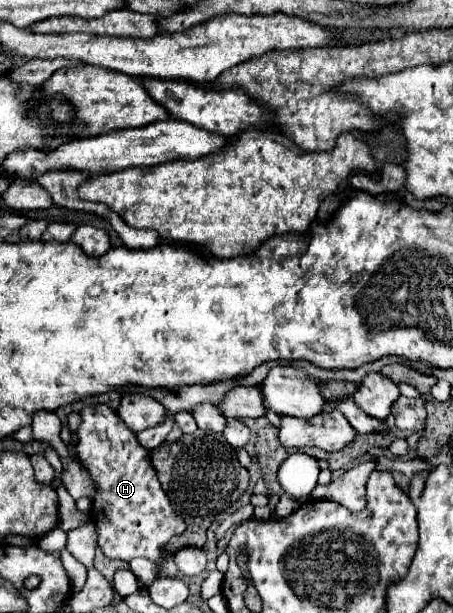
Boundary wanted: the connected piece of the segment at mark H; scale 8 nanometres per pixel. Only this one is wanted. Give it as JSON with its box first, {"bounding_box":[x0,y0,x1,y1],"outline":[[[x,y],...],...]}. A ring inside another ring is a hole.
{"bounding_box":[74,405,186,577],"outline":[[[108,405],[84,407],[80,417],[82,423],[74,437],[74,451],[100,491],[98,497],[94,497],[90,515],[98,527],[98,545],[102,553],[110,559],[124,561],[146,557],[158,567],[160,577],[176,577],[176,555],[166,551],[166,543],[180,535],[186,529],[186,523],[174,515],[150,463],[150,451],[138,443],[136,433],[130,431]]]}

